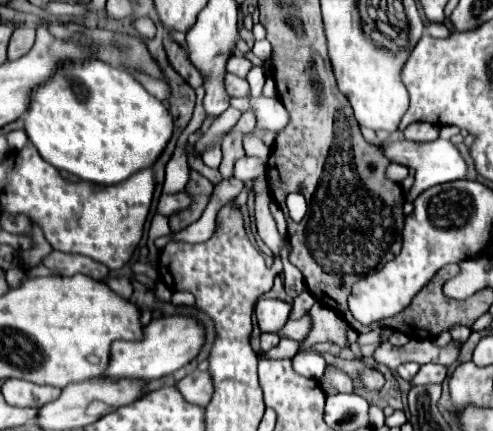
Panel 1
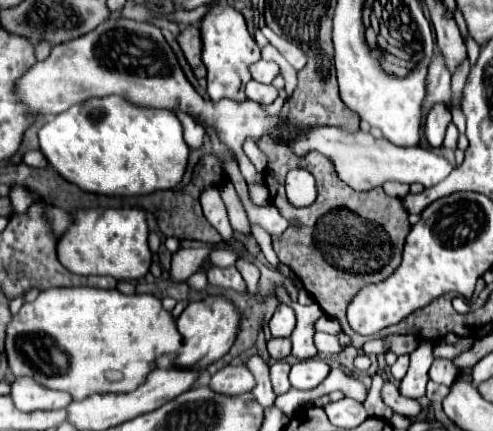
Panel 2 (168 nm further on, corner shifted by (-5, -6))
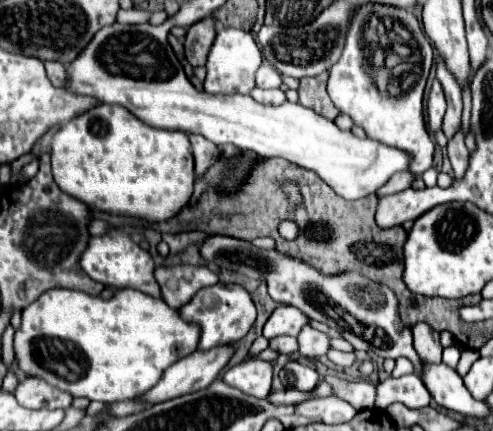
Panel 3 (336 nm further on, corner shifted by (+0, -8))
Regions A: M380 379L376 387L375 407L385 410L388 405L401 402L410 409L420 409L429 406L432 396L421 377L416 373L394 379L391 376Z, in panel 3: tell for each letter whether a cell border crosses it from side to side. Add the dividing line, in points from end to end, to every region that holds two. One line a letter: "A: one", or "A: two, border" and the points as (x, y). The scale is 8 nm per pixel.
A: one

